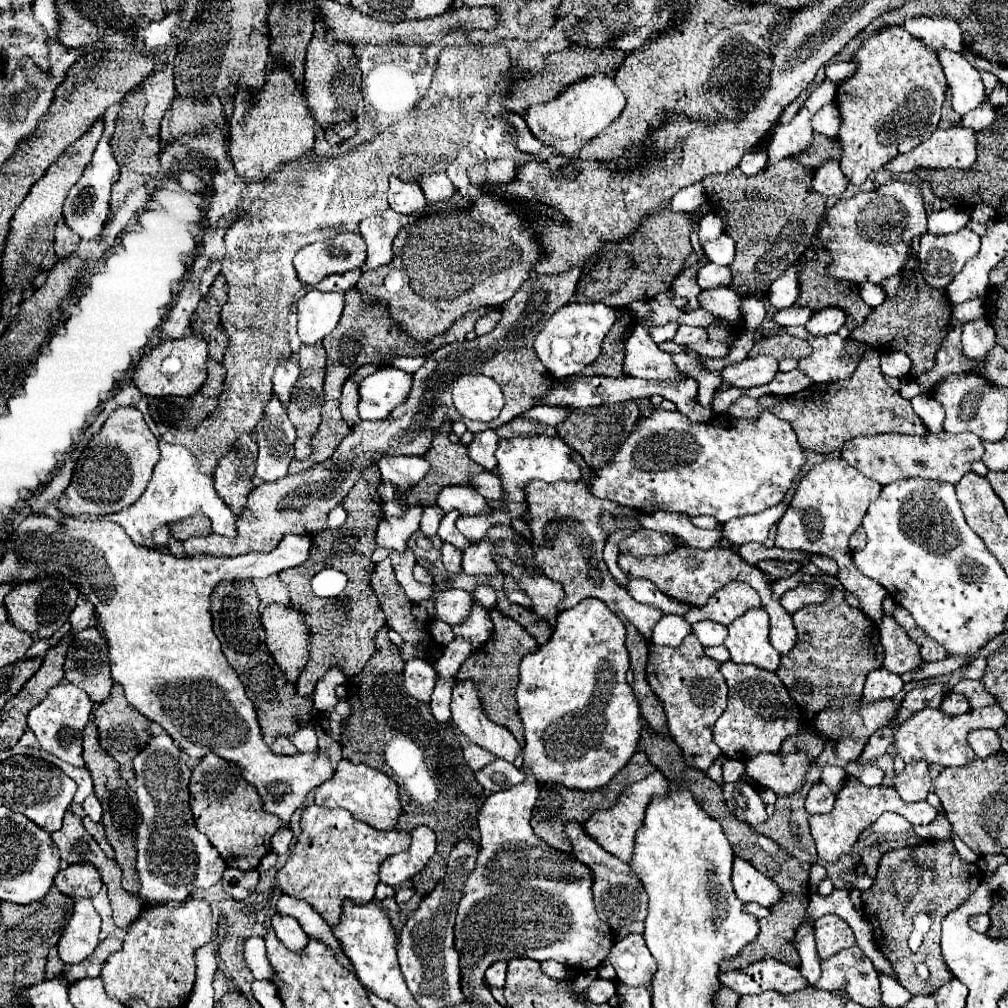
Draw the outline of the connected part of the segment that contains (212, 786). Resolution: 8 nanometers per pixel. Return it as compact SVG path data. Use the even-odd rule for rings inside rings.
M214 754L204 756L200 764L192 768L190 806L196 828L208 836L228 866L240 870L258 868L260 860L270 852L272 834L280 828L280 820L276 816L262 812L256 788L240 776L240 770Z

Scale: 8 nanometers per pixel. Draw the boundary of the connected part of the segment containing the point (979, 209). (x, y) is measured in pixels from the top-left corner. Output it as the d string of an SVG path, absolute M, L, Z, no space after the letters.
M978 204L978 206L972 210L970 220L976 222L976 224L986 224L994 214L996 214L994 208L990 208L990 206L986 206L986 204Z

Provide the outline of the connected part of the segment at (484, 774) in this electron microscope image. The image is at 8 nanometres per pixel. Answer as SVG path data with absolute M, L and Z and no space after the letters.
M494 760L488 766L484 766L480 772L476 772L476 780L490 792L500 792L500 790L510 790L512 786L522 784L524 772L516 768L514 764L506 760Z

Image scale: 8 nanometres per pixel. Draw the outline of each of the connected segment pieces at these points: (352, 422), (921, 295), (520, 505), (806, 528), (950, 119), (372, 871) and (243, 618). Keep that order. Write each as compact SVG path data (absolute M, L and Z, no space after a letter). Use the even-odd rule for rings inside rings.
M368 364L368 366L362 366L358 368L358 372L354 372L344 388L342 388L342 398L340 398L340 410L342 410L342 418L346 420L346 424L350 428L354 428L356 424L360 424L360 416L358 416L358 384L362 382L362 378L374 374L378 370L378 366L374 364Z
M910 252L910 260L906 268L916 270L916 278L908 284L902 284L898 276L892 276L882 282L882 288L886 290L886 302L876 306L872 314L866 318L862 326L850 332L850 338L866 342L874 348L882 350L900 350L912 360L912 376L920 376L928 372L934 366L934 352L942 346L942 340L946 338L946 328L950 324L950 312L952 306L948 302L946 290L934 290L928 288L928 284L922 280L914 252Z
M516 436L516 438L504 438L500 440L495 452L497 467L500 473L500 482L506 492L504 502L506 510L496 510L492 516L462 516L456 520L456 528L460 534L466 536L468 542L480 542L484 532L494 526L494 524L510 524L512 518L520 518L522 512L526 510L526 496L522 488L530 480L546 480L546 482L556 482L556 480L578 480L580 478L580 468L570 460L570 446L558 438L558 436Z
M826 458L824 462L812 466L804 474L786 514L778 522L776 532L778 548L804 550L808 554L824 554L834 558L840 566L838 580L848 592L852 592L858 598L862 612L870 620L882 618L882 600L888 592L878 582L866 578L852 566L852 550L848 546L848 540L856 532L856 528L860 528L866 508L870 506L872 498L878 498L881 489L882 486L878 482L848 466L842 458Z
M946 90L946 100L944 100L944 106L942 106L942 120L940 120L940 128L950 128L950 126L956 126L960 120L956 118L956 112L954 108L950 108L950 92Z
M310 804L302 812L300 828L302 828L302 832L298 836L298 842L294 844L294 850L292 850L288 862L276 874L276 886L288 896L308 902L330 926L338 924L338 918L342 918L342 904L346 898L352 898L358 904L370 902L374 898L376 884L380 882L382 862L392 854L400 854L400 852L408 850L410 842L412 842L412 836L408 832L376 830L370 824L354 820L348 810L330 810L330 808L322 808L316 804Z
M222 580L212 596L210 596L210 612L214 620L214 632L218 640L222 642L222 652L228 658L230 666L240 674L242 684L246 688L246 696L254 702L254 708L258 712L258 722L262 728L262 734L266 738L278 738L278 736L292 736L298 728L316 728L316 732L322 732L322 714L314 712L314 700L310 696L298 696L294 684L286 684L282 680L282 668L274 664L274 656L266 652L266 634L262 628L262 618L258 612L260 598L256 594L256 588L250 580L244 582L226 582Z

